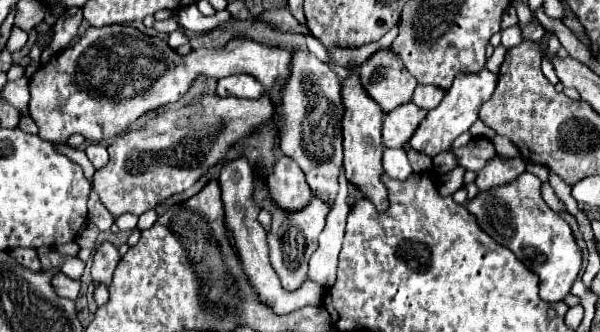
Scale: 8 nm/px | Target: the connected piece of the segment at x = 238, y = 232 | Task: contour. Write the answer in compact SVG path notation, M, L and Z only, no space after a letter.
M236 158L236 160L228 162L222 168L222 172L220 172L220 188L222 188L224 210L226 210L226 222L228 222L230 230L232 230L232 234L234 234L244 272L246 272L246 276L250 280L250 286L256 290L258 300L262 304L270 306L274 310L274 314L278 314L278 316L289 314L308 305L321 305L326 290L320 284L312 282L312 280L306 280L302 284L302 288L296 290L296 292L286 292L280 286L280 280L274 274L274 268L270 266L270 260L268 260L266 232L264 232L264 228L258 222L260 208L252 200L252 170L250 170L250 164L248 164L246 158Z

